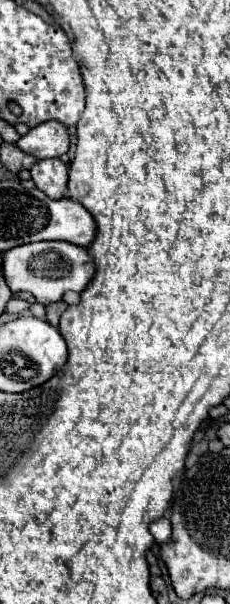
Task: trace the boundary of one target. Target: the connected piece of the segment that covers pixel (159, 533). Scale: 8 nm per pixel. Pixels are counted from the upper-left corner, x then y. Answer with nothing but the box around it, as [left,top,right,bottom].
[150,517,171,543]

